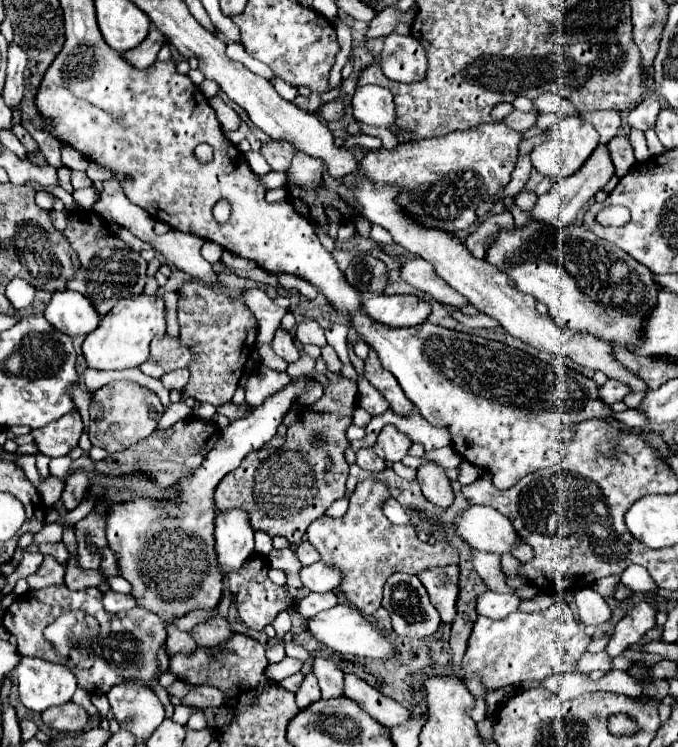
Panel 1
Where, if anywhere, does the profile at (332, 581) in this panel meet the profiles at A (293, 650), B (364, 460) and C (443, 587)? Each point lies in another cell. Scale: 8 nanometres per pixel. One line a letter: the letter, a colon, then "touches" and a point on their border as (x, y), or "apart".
A: apart
B: apart
C: apart

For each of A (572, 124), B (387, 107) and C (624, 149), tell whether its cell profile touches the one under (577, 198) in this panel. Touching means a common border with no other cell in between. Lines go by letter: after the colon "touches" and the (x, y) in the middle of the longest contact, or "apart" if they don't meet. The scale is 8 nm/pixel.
A: touches (578, 169)
B: apart
C: touches (611, 158)

